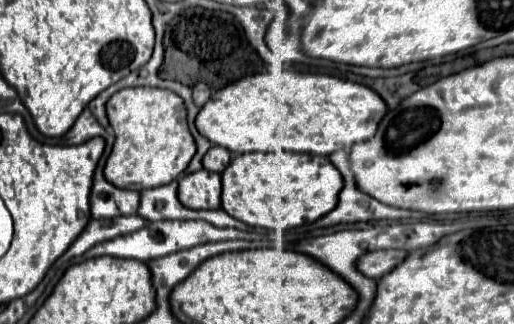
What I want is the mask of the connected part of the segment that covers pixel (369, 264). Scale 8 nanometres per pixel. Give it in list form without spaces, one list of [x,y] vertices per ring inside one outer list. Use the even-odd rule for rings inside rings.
[[[377,250],[361,256],[357,262],[357,268],[365,276],[379,280],[381,276],[389,274],[395,266],[399,266],[405,258],[407,258],[405,250]]]

